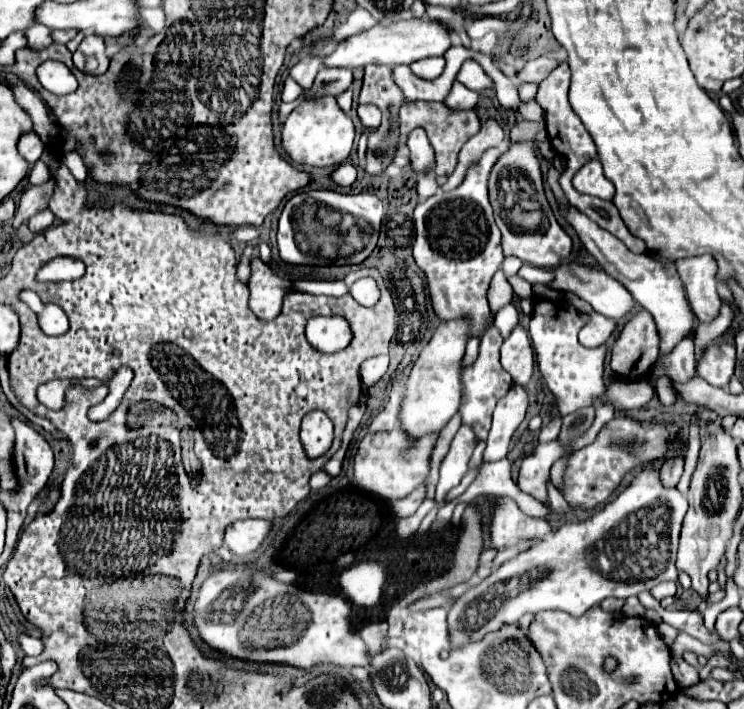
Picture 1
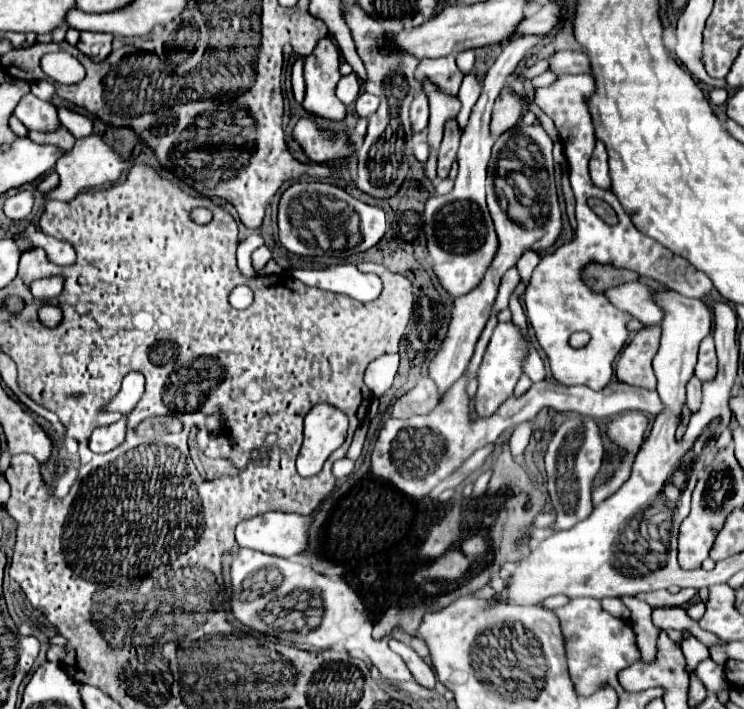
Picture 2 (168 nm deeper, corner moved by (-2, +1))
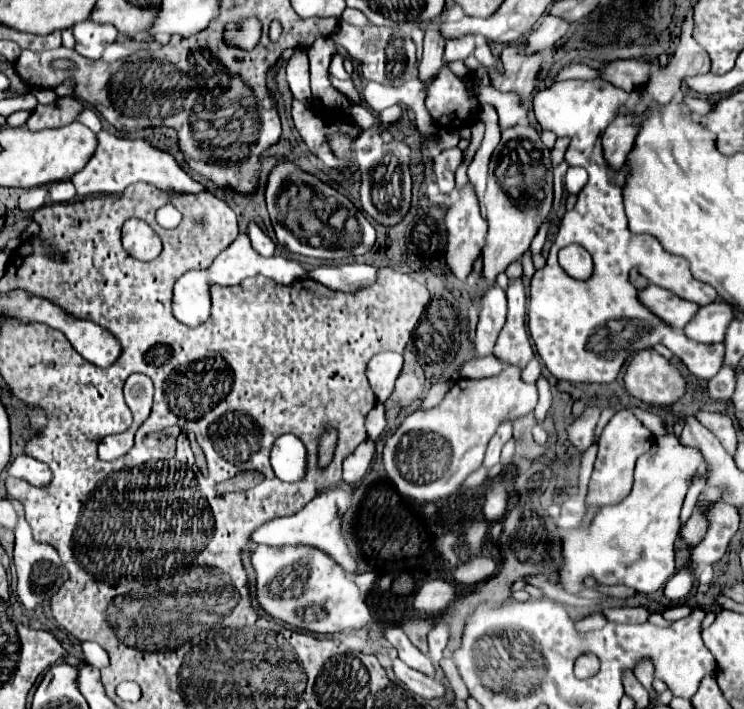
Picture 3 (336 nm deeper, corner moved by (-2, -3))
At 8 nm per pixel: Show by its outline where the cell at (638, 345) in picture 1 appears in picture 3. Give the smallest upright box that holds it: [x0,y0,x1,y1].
[625,349,687,403]

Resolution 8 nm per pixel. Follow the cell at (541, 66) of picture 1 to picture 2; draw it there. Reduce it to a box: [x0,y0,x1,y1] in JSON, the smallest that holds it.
[547,51,589,75]

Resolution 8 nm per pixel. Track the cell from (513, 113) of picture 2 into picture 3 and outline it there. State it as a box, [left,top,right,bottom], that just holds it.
[491,43,543,101]

